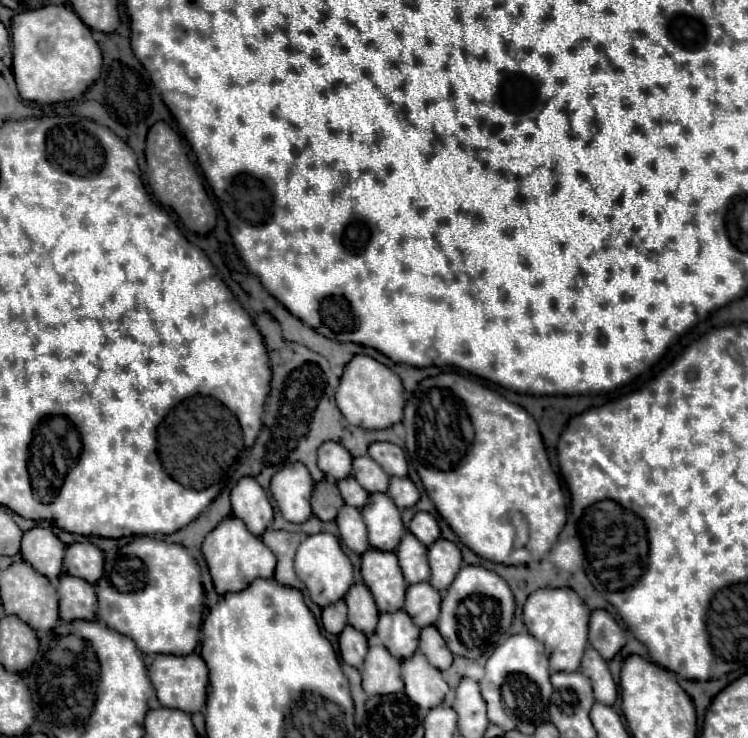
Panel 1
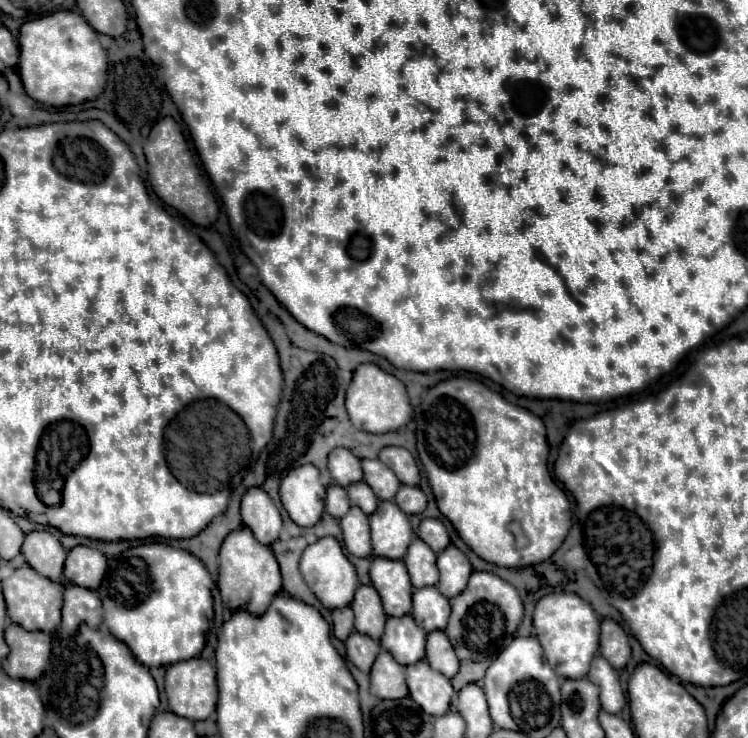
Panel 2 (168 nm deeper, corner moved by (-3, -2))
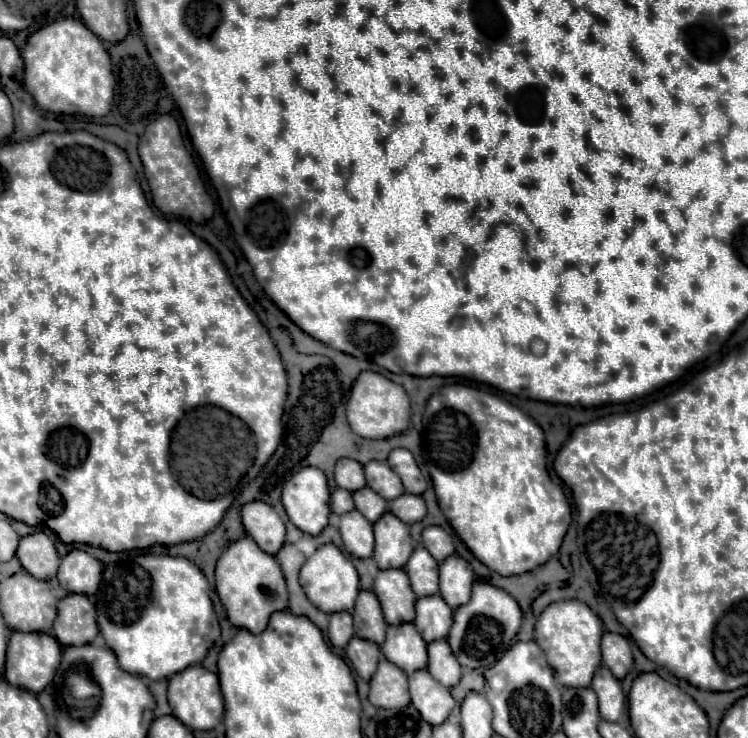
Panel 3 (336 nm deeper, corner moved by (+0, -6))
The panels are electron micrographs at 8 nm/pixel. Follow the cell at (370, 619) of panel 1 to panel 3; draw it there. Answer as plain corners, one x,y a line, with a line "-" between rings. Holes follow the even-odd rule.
360,590
356,598
356,608
354,608
354,632
356,636
364,640
372,640
376,644
384,642
386,636
386,620
380,610
380,602
376,600
376,594
370,590

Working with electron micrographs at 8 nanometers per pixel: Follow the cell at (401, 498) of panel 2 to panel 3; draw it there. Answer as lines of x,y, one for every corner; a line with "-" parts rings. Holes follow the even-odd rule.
402,494
400,498
390,502
390,512
406,524
414,524
426,516
426,504
424,504
422,496

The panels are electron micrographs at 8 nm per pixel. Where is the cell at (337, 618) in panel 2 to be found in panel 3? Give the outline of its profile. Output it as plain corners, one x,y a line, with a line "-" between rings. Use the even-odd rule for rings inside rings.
336,612
330,614
330,628
328,628
328,638
334,646
346,648
348,640
354,636
352,628
352,616
348,612

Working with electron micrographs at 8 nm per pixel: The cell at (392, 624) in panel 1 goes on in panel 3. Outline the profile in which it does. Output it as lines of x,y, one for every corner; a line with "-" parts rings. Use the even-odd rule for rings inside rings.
414,624
388,626
386,642
382,644
382,654
406,674
416,672
416,668
426,668
428,664
426,644
416,632

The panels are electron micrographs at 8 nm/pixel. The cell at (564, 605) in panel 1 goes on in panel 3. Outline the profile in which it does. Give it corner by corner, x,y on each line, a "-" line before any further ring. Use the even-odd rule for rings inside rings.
580,600
554,602
540,614
536,622
536,644
544,650
560,686
588,688
592,684
592,676
600,666
602,632
600,616

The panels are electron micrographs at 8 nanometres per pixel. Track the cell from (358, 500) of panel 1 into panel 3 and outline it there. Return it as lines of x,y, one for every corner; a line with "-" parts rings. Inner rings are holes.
364,486
360,492
354,492
354,504
356,510
360,510
372,524
386,512
386,500
368,486

